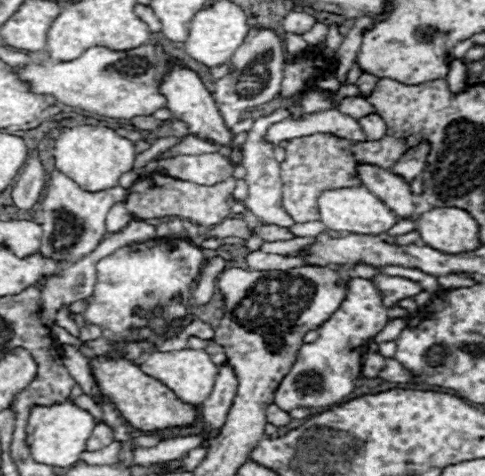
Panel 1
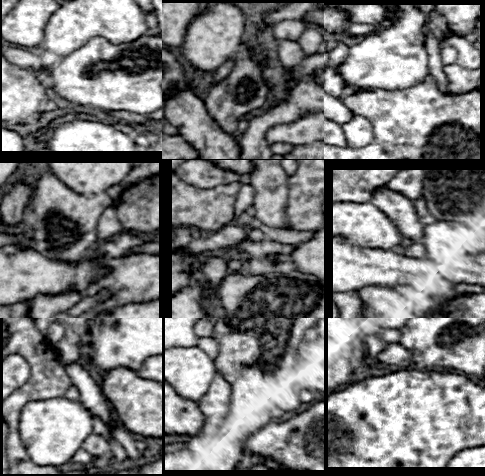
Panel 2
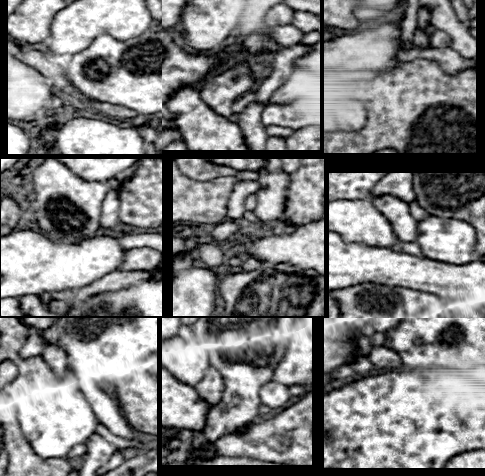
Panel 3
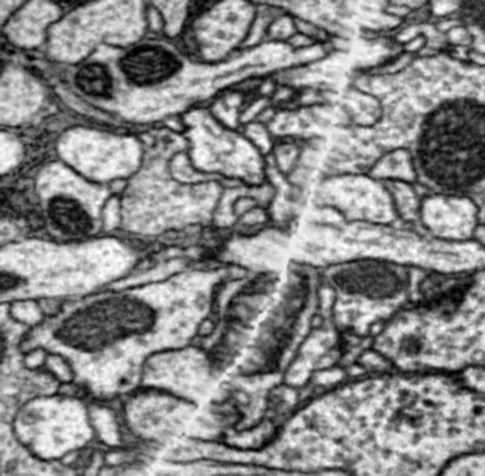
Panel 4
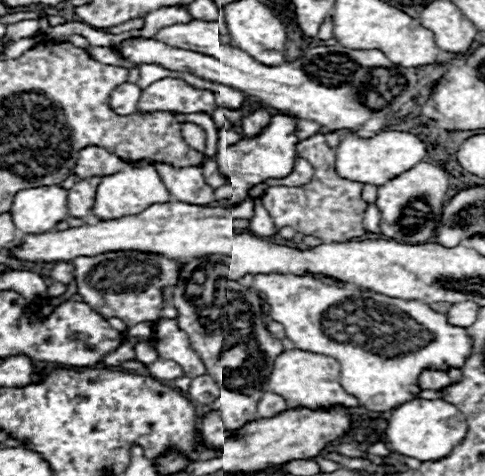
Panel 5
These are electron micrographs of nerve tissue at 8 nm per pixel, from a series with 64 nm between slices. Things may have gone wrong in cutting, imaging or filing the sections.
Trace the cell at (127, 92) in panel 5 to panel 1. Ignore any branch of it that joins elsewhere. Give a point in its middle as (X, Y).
(374, 127)

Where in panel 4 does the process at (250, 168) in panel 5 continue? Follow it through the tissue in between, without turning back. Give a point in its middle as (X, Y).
(212, 148)

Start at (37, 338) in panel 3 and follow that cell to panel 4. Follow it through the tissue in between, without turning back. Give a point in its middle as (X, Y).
(35, 359)

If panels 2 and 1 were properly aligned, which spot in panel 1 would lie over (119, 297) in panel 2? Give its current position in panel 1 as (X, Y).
(127, 288)

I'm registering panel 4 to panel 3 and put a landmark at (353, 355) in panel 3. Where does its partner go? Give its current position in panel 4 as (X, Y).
(350, 360)

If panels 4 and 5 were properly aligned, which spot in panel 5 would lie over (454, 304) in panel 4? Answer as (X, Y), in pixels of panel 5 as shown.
(33, 298)

